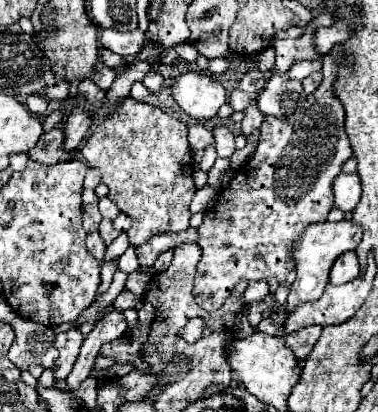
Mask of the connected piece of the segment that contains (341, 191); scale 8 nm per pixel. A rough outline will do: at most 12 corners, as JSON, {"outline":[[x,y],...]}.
{"outline":[[356,173],[334,181],[334,207],[350,213],[362,189]]}

